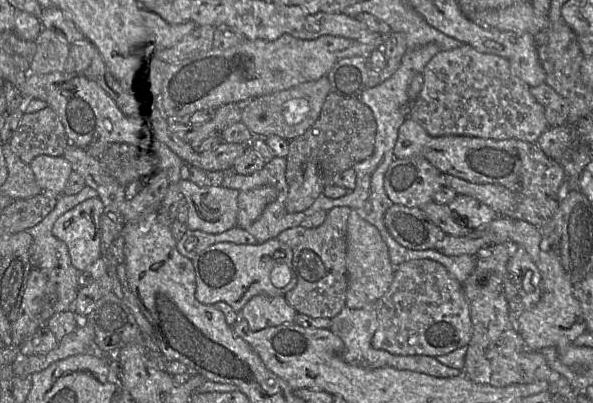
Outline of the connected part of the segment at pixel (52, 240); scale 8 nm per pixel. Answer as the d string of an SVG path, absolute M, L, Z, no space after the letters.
M86 185L77 194L61 194L58 197L55 208L39 224L25 230L33 237L33 243L28 252L31 265L40 269L48 277L49 281L51 281L57 288L58 299L54 305L47 305L44 307L39 316L39 327L47 326L47 321L53 314L71 310L80 289L78 284L78 276L80 272L71 262L67 245L53 235L53 225L62 214L74 208L77 204L97 196L97 191Z

